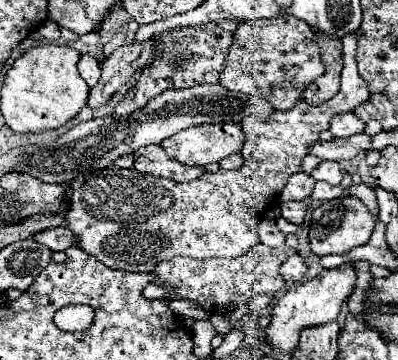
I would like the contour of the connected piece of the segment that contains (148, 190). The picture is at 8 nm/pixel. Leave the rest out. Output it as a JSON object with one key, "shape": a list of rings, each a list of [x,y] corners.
{"shape":[[[357,32],[341,40],[345,66],[341,71],[341,84],[337,96],[317,106],[301,98],[289,112],[275,112],[267,122],[261,122],[259,118],[253,116],[243,120],[243,130],[247,134],[247,140],[241,152],[243,164],[239,170],[219,170],[215,174],[205,172],[197,180],[175,182],[151,174],[141,174],[137,170],[109,166],[103,168],[101,172],[91,172],[73,180],[71,208],[65,214],[65,224],[77,236],[77,246],[89,252],[93,258],[101,260],[105,266],[113,270],[125,270],[125,272],[151,272],[157,266],[157,262],[169,260],[173,256],[189,256],[197,260],[215,258],[215,256],[235,258],[251,250],[255,244],[259,244],[257,220],[263,216],[265,206],[281,194],[289,176],[301,172],[301,160],[305,158],[307,146],[319,140],[321,130],[329,128],[331,116],[341,114],[345,110],[355,110],[361,102],[365,102],[365,98],[369,98],[367,84],[357,74],[355,40],[357,40]]]}

